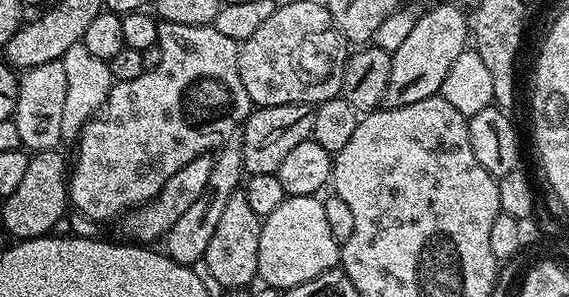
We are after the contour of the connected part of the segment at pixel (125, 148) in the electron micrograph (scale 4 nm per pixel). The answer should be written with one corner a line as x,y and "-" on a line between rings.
162,22
157,29
157,46
163,49
163,61
159,66
150,71
144,71
142,75
135,77
135,81
114,83
104,107
101,108
96,117
90,119
87,126
81,131
81,138
76,140
77,160
74,163
72,160
71,163
69,202
74,212
77,210
79,214
86,215
87,218
94,219
97,223
105,223
108,219
113,218
116,220
125,212
140,207
149,199
154,199
163,189
163,185
167,185
167,181
171,181
171,177
175,177
175,173
179,173
179,169
183,169
183,165
187,165
187,161
195,161
195,157
208,155
214,149
220,148
221,144
232,136
229,134
233,130
234,134
249,117
251,104
247,97
247,89
243,89
243,81
239,77
239,65
237,64
239,45
231,37
223,37
223,33
219,33
211,25
196,27
195,25
175,25
174,23

